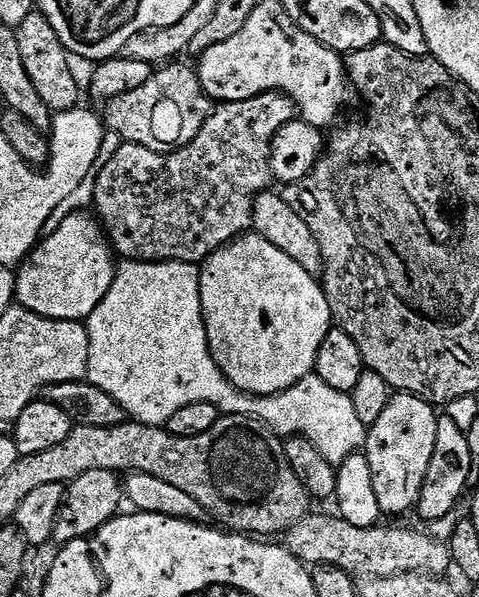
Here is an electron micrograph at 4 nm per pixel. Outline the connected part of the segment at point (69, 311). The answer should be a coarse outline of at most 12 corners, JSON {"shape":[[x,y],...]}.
{"shape":[[81,212],[41,238],[16,297],[87,320],[116,281],[114,251]]}

